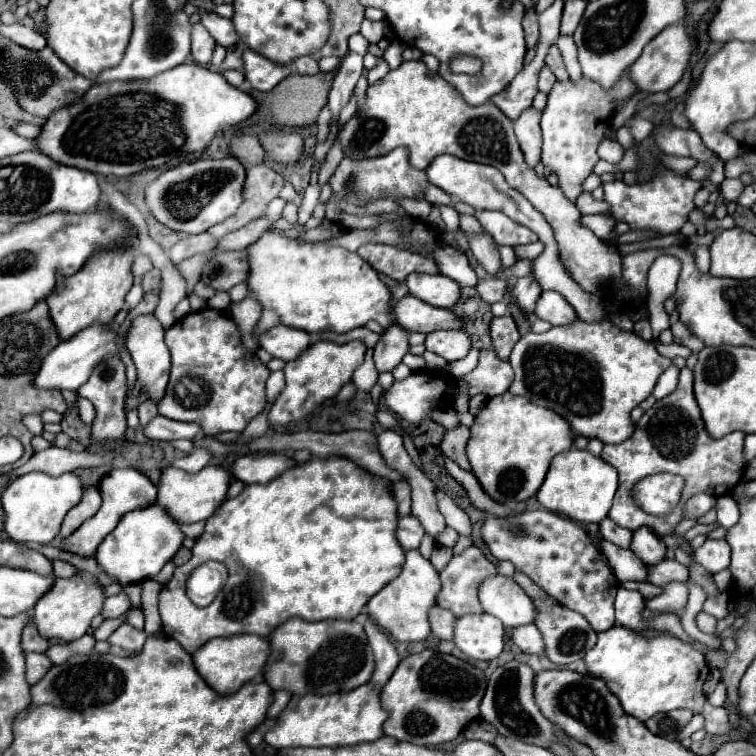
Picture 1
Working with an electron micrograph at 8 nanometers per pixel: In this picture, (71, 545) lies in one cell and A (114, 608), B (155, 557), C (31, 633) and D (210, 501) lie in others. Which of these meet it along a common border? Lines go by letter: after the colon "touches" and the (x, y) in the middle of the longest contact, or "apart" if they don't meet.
A: apart
B: touches (119, 522)
C: apart
D: touches (157, 494)

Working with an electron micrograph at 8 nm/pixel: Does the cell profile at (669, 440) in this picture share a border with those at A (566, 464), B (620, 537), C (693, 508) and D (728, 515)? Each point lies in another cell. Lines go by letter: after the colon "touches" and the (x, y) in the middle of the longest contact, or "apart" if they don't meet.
A: touches (617, 480)
B: touches (619, 524)
C: touches (696, 494)
D: touches (724, 495)

